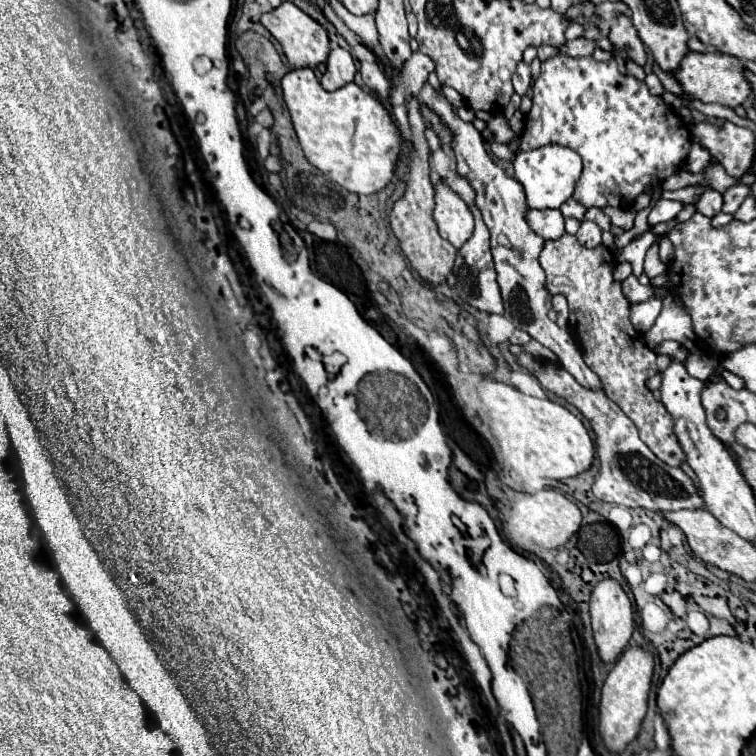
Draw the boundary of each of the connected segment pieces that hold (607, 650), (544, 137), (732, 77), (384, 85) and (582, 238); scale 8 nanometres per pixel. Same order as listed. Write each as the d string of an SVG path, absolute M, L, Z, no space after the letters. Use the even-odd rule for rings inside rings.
M603 578L591 592L591 624L593 624L593 636L595 644L599 648L599 656L603 662L615 662L621 652L627 648L631 634L633 634L633 606L621 584L613 578Z
M563 54L547 58L541 64L539 78L533 82L533 108L525 116L521 150L533 150L549 142L569 146L583 158L583 174L573 196L585 208L629 208L641 192L659 186L675 174L691 150L689 130L677 112L669 108L661 96L653 96L645 82L635 76L623 76L615 58L597 62L593 56L569 58Z
M689 52L689 56L685 56L681 68L677 70L675 78L681 82L685 92L689 92L693 98L699 98L701 102L717 102L721 106L735 108L735 106L741 106L751 94L751 86L745 80L741 70L743 70L743 64L735 56Z
M361 62L361 76L363 82L373 88L381 98L389 96L389 82L377 62Z
M587 220L581 222L575 236L585 248L595 248L601 244L601 228L595 222L587 222Z

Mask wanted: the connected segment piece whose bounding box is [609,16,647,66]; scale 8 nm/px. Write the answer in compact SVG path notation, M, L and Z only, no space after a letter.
M619 16L617 24L611 28L609 32L609 40L627 52L627 56L639 64L639 66L645 66L647 62L647 48L643 44L643 40L639 38L639 32L637 28L633 26L633 22L627 18L627 16Z

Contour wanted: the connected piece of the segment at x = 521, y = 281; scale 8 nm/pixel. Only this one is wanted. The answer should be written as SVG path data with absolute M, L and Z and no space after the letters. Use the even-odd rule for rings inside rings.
M429 84L423 86L421 90L421 100L433 108L445 124L449 124L453 132L453 150L457 156L457 172L465 176L475 192L477 192L477 208L483 214L483 222L487 224L491 232L491 252L495 260L495 272L497 272L497 282L501 288L501 298L505 306L505 318L519 330L525 330L533 340L541 342L549 350L553 350L561 362L561 366L585 388L589 390L603 390L603 384L595 372L589 370L589 366L583 362L581 348L573 336L571 330L561 330L555 322L549 320L547 312L551 310L551 294L547 290L545 282L545 272L539 266L539 252L543 248L543 238L537 236L527 224L525 224L525 192L521 184L515 178L509 178L499 166L493 164L485 150L485 142L481 132L471 122L459 120L449 102L437 94Z

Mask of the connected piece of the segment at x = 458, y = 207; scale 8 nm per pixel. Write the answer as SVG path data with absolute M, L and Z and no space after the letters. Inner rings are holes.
M441 180L435 188L435 212L433 218L439 226L439 234L451 242L457 250L471 238L473 234L473 216L465 202L445 186Z

